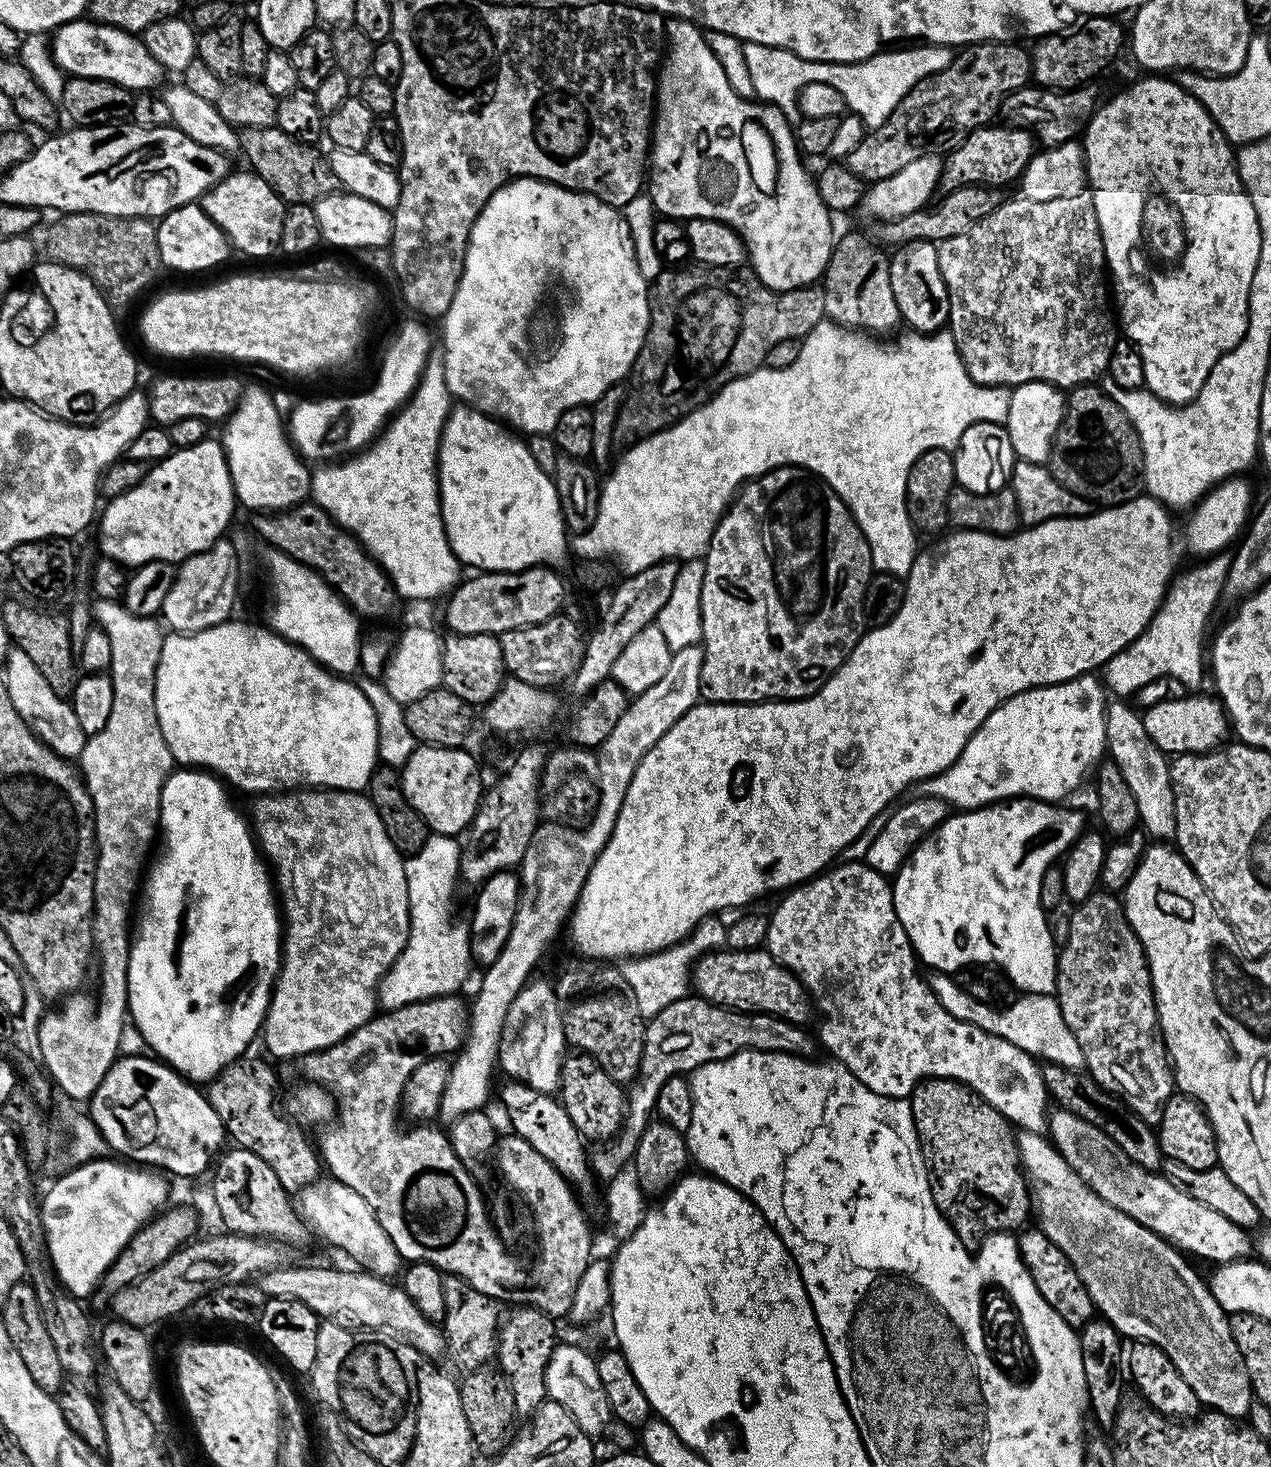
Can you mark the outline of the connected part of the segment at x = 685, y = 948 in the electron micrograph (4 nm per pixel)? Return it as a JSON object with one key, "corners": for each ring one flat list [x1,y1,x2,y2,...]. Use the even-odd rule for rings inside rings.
{"corners":[[719,915,707,916,697,924,694,931,689,932,683,940,677,944,671,944,660,952,652,952,648,956,628,958,619,965,619,970,630,982,634,990,634,999,638,1001,638,1010,644,1016,645,1021,650,1021,666,1006,678,1002,682,997,689,995,692,970,696,967,696,961,701,960,708,952,723,949,728,942,728,930,725,921,720,921]]}

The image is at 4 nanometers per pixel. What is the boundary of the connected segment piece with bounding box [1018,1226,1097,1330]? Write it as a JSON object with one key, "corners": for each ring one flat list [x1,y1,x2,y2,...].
{"corners":[[1036,1226,1025,1227,1019,1233,1018,1241,1021,1258,1038,1288,1038,1294,1046,1298,1046,1302,1058,1314,1058,1318,1062,1318,1071,1328,1077,1330,1090,1323,1097,1315,1096,1306,1066,1254,1062,1254,1062,1250,1058,1250,1058,1246,1054,1246,1054,1242,1050,1242,1050,1238,1046,1238,1046,1234]]}

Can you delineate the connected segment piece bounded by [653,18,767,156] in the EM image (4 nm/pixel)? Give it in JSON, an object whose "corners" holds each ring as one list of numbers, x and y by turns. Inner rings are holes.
{"corners":[[669,19,666,24,666,51,658,73,656,106,653,128,660,132,660,124,700,124,708,128,708,156,716,152,716,128,740,128,740,132,756,132,764,136,764,114,767,105,758,100,744,99,732,88,730,79,723,72,722,63,707,45,707,38,700,25,691,20],[748,124,748,128,744,128]]}

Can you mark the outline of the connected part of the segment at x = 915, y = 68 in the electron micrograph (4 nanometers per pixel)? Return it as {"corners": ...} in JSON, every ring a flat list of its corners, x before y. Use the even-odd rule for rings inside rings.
{"corners":[[745,41,742,52,745,58,755,95,765,103,787,110,797,103,797,95,808,83,825,83,834,86,845,100,845,109,864,123,865,129,874,130,894,114,898,102,918,86,927,76,938,74,950,66,954,52,942,44,920,42,917,48,893,47,866,58,857,64,823,64,817,60,803,59,787,52,785,48,775,48,760,43]]}

